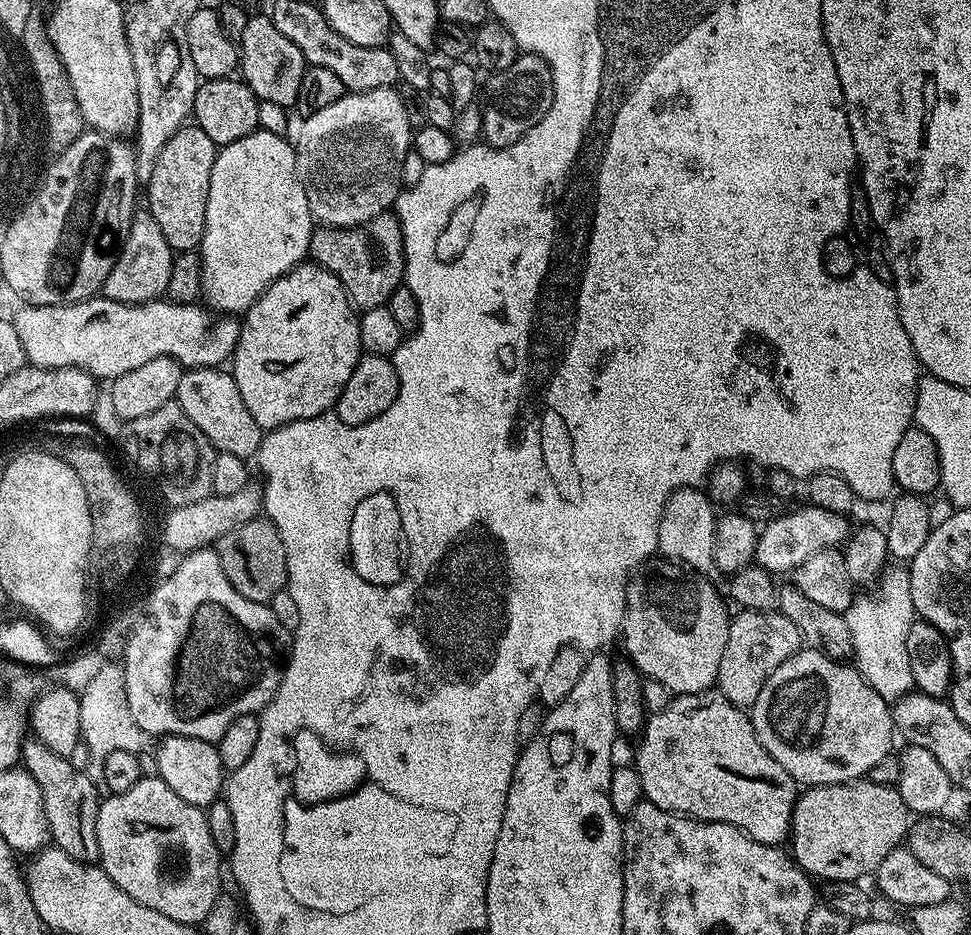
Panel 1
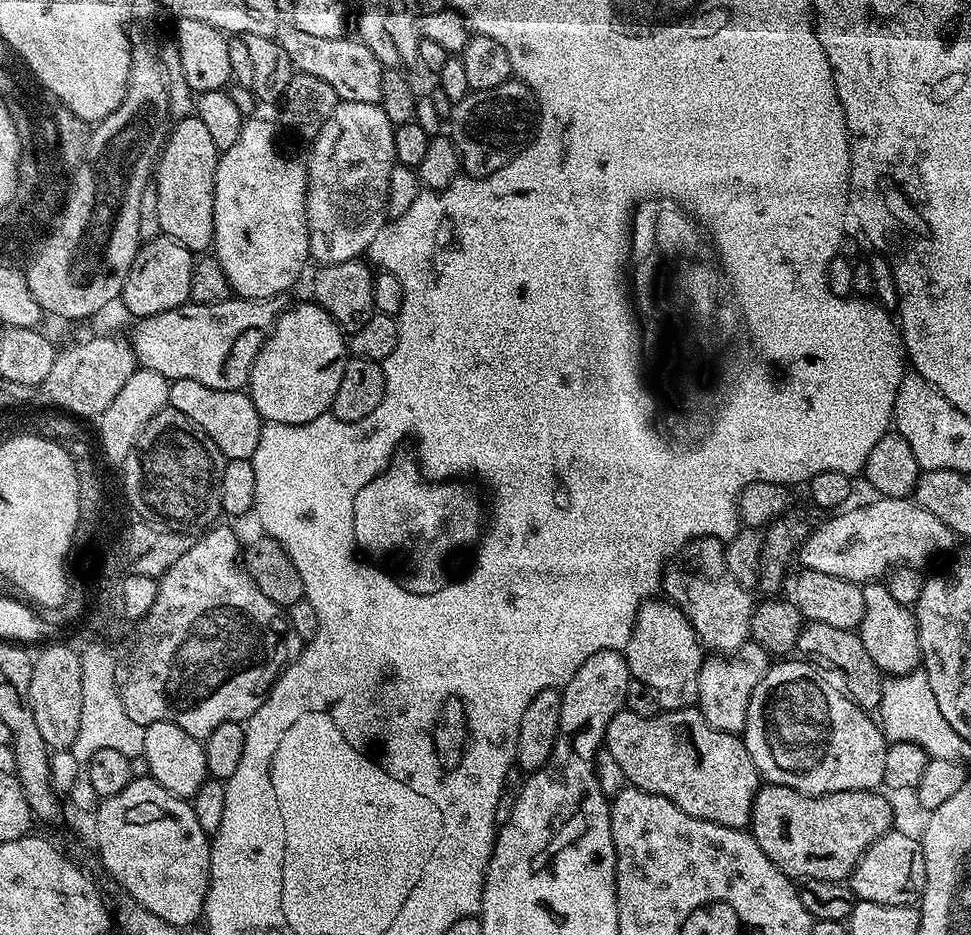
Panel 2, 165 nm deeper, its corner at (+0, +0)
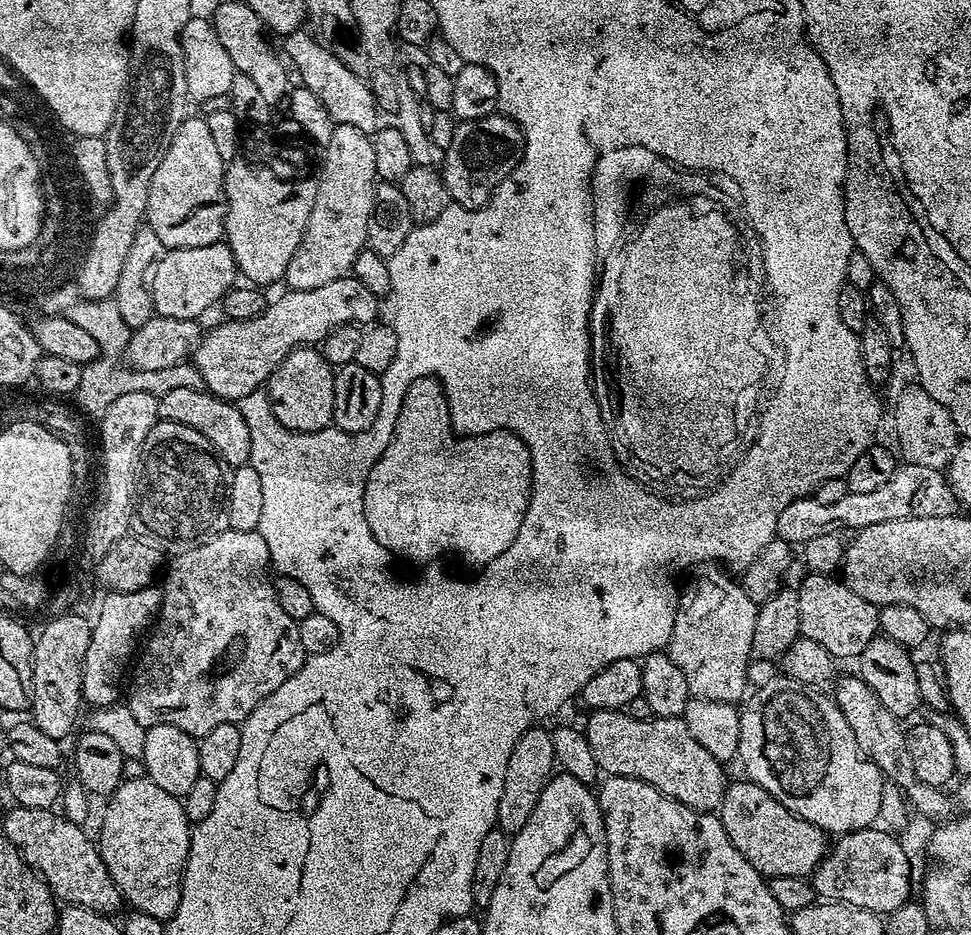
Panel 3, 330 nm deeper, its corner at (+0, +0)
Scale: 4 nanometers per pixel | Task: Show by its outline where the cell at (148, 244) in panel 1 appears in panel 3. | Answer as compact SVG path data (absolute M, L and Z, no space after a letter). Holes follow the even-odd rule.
M227 242L167 249L150 273L153 313L166 318L199 321L203 312L223 301L226 290L230 290L237 280L236 259Z

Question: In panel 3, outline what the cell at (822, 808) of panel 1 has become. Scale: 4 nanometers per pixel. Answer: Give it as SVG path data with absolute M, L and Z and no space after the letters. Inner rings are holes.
M733 779L718 809L718 815L730 842L765 878L774 876L811 877L830 847L829 837L818 826L794 815L762 786L752 780Z

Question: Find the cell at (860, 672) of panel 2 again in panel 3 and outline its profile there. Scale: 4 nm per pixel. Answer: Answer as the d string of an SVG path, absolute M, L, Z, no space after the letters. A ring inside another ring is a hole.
M853 674L838 680L835 681L837 684L836 692L834 691L836 705L842 710L850 730L854 730L854 738L865 756L874 762L874 766L878 766L881 776L894 781L901 788L908 804L915 811L917 808L926 819L936 820L932 822L947 821L953 815L953 797L949 793L947 796L944 788L922 783L918 774L914 774L914 762L910 758L906 728L896 721L899 720L897 713L892 712L880 701L880 695L864 681L863 676Z

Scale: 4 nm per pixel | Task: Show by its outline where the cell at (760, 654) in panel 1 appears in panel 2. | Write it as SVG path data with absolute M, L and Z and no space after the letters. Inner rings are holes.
M753 640L731 654L716 654L705 659L698 674L698 710L706 718L708 725L719 732L743 733L749 700L771 664L771 655Z

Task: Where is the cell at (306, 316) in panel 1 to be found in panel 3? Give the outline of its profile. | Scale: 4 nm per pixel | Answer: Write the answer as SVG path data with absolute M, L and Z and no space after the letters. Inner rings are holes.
M312 346L296 348L273 370L266 385L276 423L291 432L321 432L329 427L334 414L335 381L333 365L324 357L323 351Z

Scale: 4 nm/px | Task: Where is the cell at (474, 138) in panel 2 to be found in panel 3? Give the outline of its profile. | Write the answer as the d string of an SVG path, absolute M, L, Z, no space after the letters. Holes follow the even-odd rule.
M493 114L483 116L477 120L462 120L457 123L450 146L443 149L442 152L444 168L439 169L440 176L444 180L445 189L449 191L449 198L453 205L469 210L482 208L482 202L488 202L492 192L512 173L513 169L516 168L516 163L523 157L523 129L516 125L515 119L512 119L509 115L503 115Z

